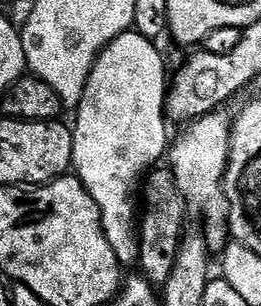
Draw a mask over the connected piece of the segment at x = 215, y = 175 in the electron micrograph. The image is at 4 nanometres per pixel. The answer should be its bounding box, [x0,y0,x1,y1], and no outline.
[168,113,231,253]

